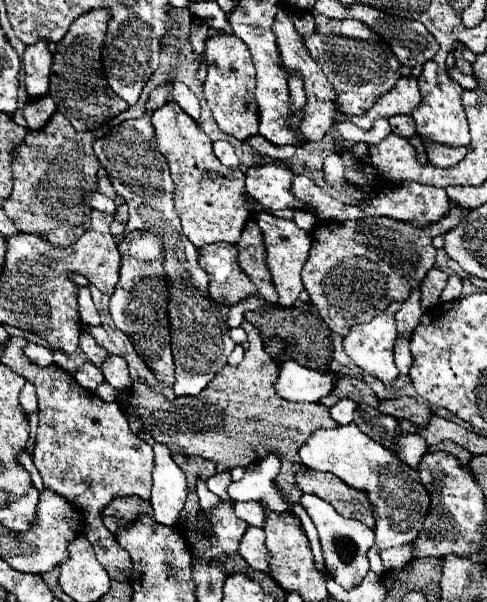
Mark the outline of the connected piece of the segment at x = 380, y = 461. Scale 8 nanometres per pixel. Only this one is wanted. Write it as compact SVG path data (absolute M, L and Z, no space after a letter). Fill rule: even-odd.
M355 424L313 432L307 444L299 450L299 454L305 466L319 472L335 474L347 486L367 492L377 522L375 544L369 550L369 564L373 572L383 574L383 562L379 558L379 552L383 548L413 542L419 534L419 528L423 528L423 516L427 516L431 500L419 480L419 472L401 462L391 450L383 448L381 444L375 444L369 436L363 436L363 432Z

